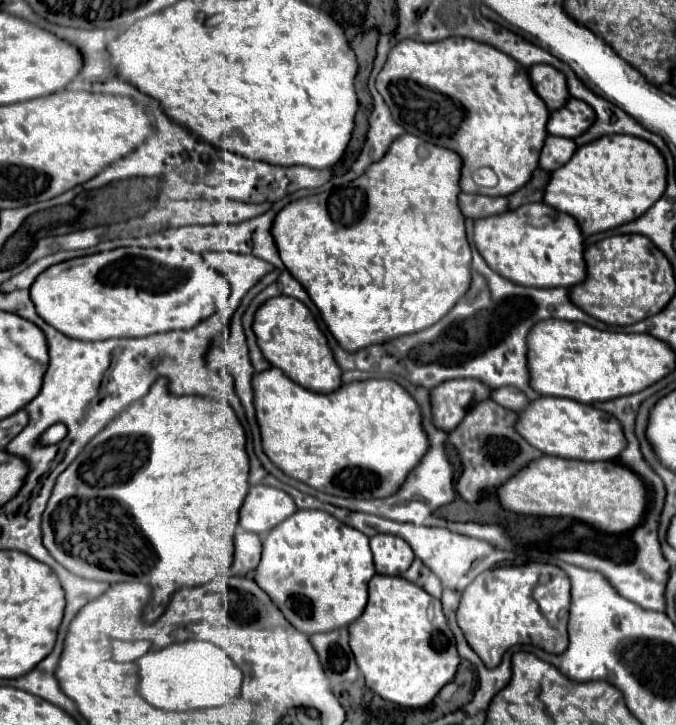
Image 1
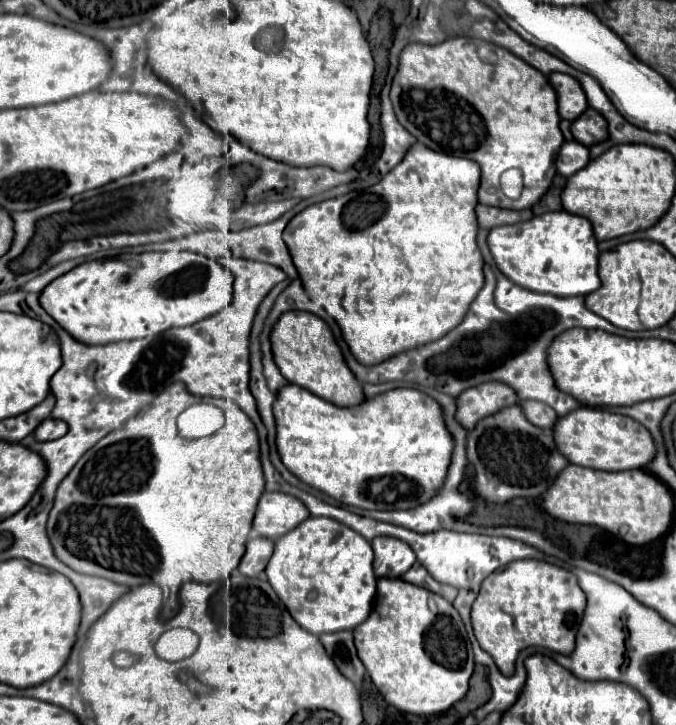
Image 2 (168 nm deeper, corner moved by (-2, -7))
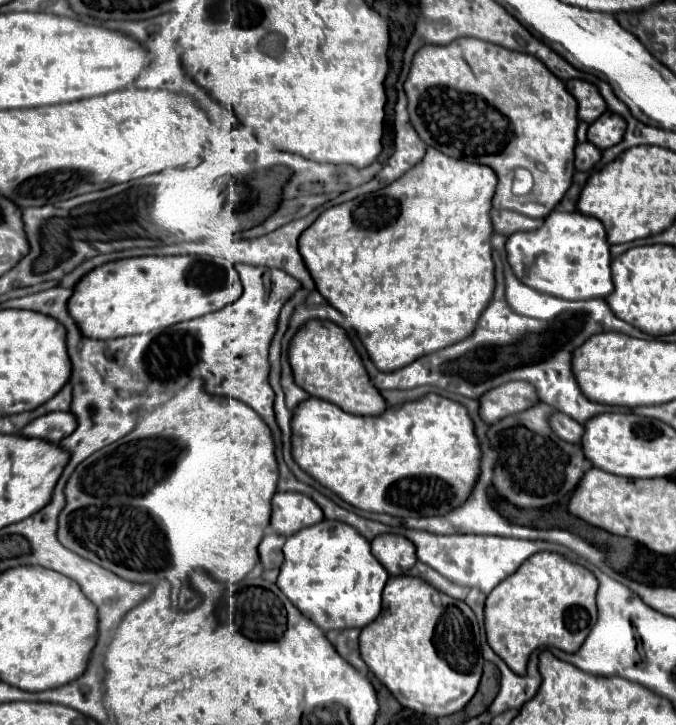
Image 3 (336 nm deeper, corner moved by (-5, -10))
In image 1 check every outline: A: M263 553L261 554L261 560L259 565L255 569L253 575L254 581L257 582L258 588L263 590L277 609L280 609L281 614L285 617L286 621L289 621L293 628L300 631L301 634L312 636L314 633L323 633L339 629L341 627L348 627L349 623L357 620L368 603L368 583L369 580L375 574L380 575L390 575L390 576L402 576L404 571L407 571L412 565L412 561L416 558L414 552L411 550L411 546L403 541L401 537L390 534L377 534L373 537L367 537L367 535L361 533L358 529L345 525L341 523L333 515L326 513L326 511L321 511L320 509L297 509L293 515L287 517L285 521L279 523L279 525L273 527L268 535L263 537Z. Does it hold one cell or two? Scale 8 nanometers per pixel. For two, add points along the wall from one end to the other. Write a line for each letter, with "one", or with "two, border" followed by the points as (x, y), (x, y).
A: two, border (370, 538), (369, 547), (376, 573)

